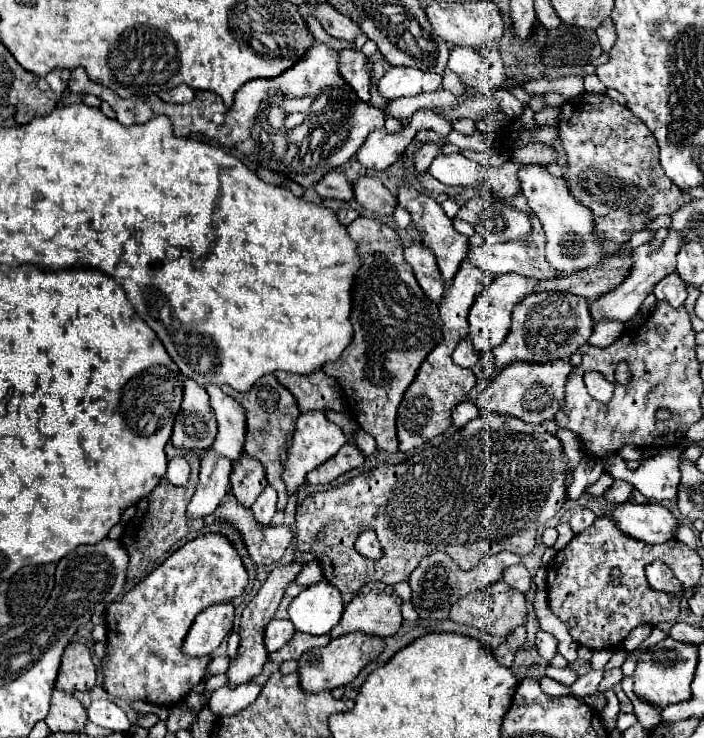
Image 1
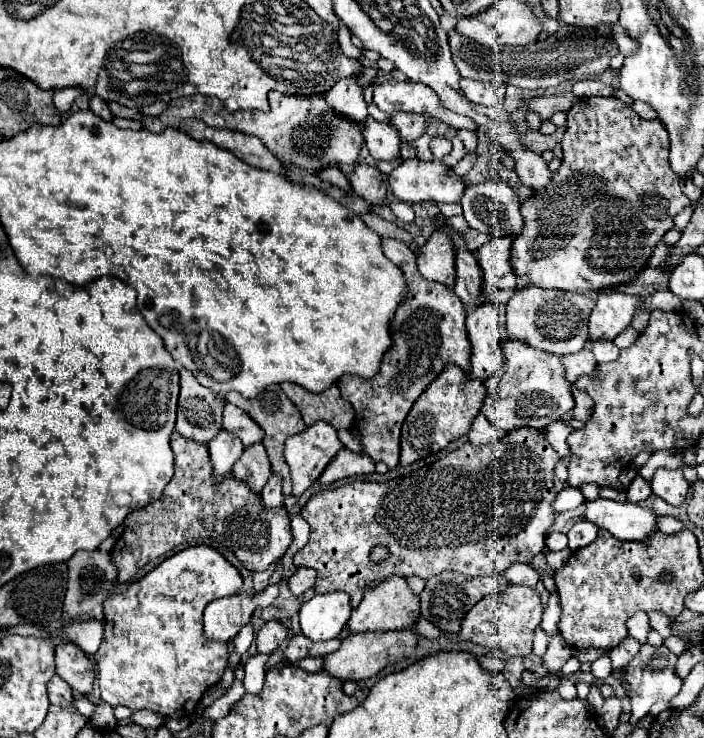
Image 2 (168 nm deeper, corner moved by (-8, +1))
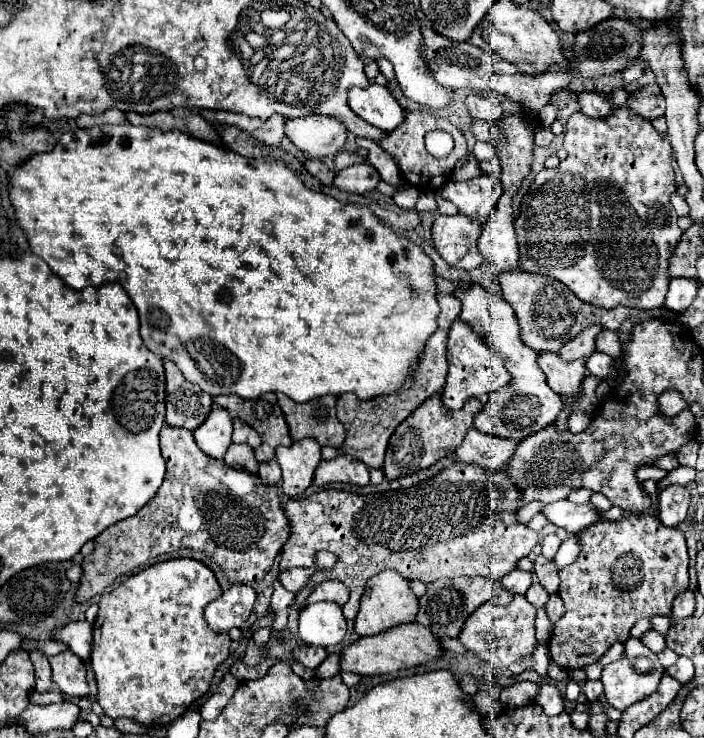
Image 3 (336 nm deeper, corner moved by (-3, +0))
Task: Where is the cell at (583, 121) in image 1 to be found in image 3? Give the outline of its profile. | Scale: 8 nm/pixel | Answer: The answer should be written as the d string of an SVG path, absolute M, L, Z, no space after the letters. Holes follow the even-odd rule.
M619 107L599 119L577 111L567 119L563 147L567 159L555 169L537 173L521 199L521 211L515 219L519 269L557 279L581 301L595 307L661 307L671 279L667 259L683 235L677 227L677 213L669 201L675 193L675 181L673 151L667 135L659 133L651 121L633 113L629 107Z

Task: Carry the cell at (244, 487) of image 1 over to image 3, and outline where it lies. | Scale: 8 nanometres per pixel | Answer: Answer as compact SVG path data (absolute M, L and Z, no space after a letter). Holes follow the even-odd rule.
M233 443L223 459L225 459L225 463L229 467L243 469L243 471L249 471L253 475L257 475L257 471L259 471L259 463L257 463L257 459L253 455L253 449L247 447L247 445L235 445Z

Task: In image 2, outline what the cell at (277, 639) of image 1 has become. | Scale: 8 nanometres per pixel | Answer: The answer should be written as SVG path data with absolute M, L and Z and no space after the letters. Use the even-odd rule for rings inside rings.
M270 620L270 622L266 622L260 628L260 632L256 636L256 650L260 654L262 652L264 654L272 654L276 648L282 646L284 640L286 640L286 628L284 628L284 624L280 624L276 620Z

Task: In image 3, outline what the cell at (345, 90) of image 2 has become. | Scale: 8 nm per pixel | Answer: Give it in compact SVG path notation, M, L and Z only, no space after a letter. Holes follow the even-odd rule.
M307 115L289 119L285 133L307 157L325 157L343 149L349 131L333 115Z

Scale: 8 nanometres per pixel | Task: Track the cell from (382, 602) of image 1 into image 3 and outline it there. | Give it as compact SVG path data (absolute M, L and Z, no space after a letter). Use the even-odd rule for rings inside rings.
M383 571L367 583L367 589L361 597L361 609L355 617L355 633L367 637L367 635L387 631L401 623L411 623L415 621L417 611L419 611L419 601L415 593L409 589L409 581L395 571Z

